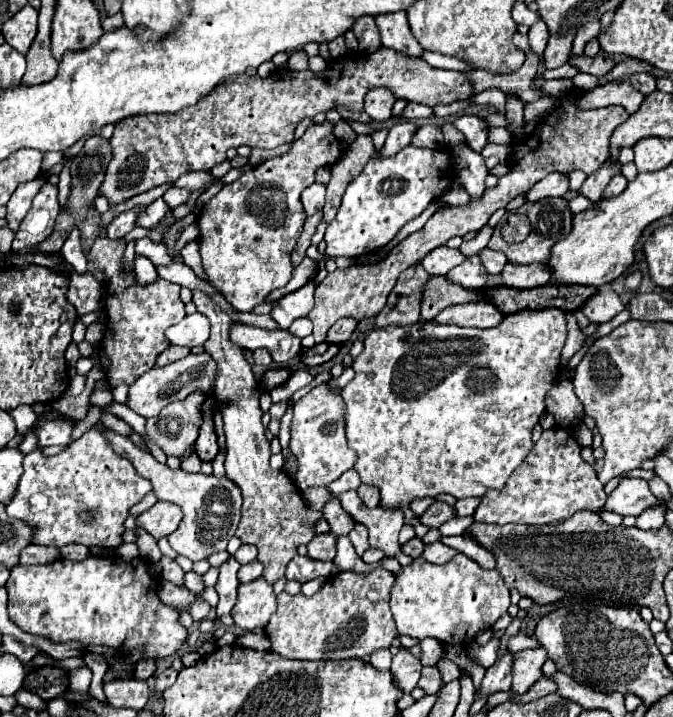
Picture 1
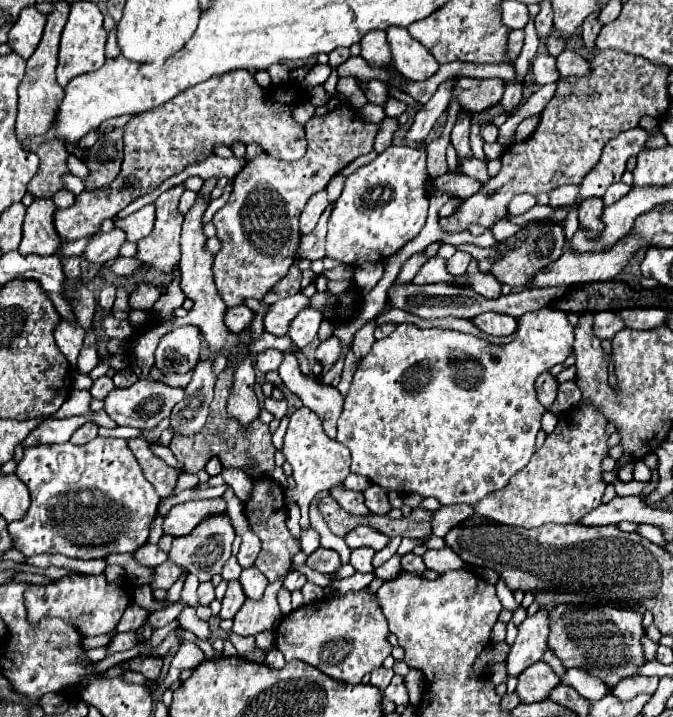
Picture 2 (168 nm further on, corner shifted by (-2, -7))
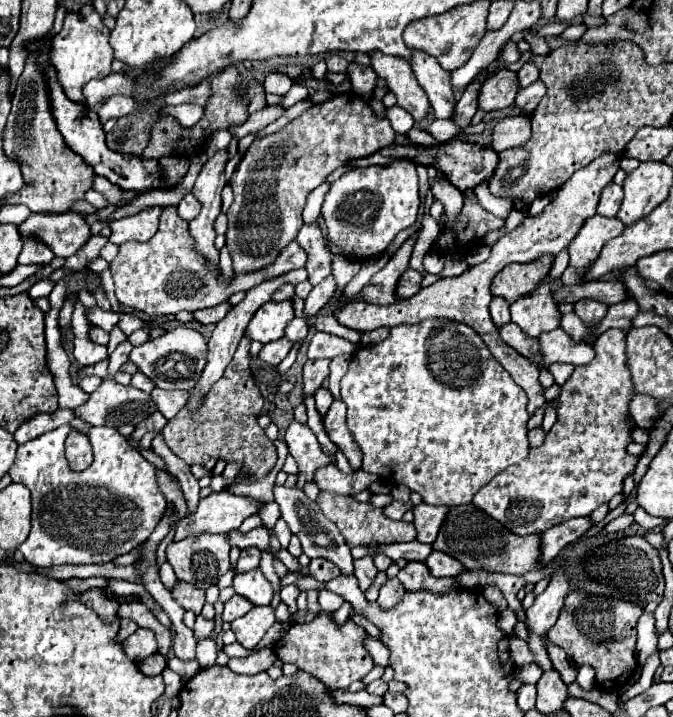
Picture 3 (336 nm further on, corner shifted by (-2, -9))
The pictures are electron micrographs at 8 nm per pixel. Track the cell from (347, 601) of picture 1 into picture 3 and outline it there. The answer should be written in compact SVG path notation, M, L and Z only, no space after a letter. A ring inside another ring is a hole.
M320 613L310 623L292 623L286 635L274 645L274 653L280 661L294 663L310 675L316 675L330 689L348 689L352 681L364 679L374 667L374 659L364 647L366 637L366 629L356 625L352 617L344 625L338 625L330 613Z

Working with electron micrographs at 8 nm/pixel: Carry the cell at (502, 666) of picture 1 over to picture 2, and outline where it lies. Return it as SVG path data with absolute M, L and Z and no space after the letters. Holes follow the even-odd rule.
M540 607L534 615L526 617L518 625L518 637L516 643L510 649L508 655L508 675L516 677L530 665L538 663L548 649L548 633L550 633L550 621L548 621L548 609Z

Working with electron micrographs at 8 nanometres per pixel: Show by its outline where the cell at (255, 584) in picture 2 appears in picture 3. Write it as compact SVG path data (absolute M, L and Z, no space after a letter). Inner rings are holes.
M252 569L248 573L236 573L234 589L238 595L246 597L252 605L270 605L274 591L260 569Z

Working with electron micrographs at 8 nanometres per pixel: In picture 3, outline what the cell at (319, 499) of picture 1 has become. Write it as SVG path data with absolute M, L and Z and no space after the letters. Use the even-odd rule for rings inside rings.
M324 491L318 495L316 503L322 509L322 513L332 523L336 523L336 527L340 529L340 535L344 537L344 541L348 543L348 547L356 547L356 545L378 545L378 543L400 543L400 541L414 541L416 539L414 523L392 521L392 519L384 517L382 509L378 509L374 505L358 503L356 499L340 497L340 495L334 495L334 493L324 493Z

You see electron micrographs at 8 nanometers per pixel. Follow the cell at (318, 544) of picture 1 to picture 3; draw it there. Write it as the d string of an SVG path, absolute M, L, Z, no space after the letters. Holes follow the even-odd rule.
M312 559L308 569L310 569L310 577L318 581L330 581L340 575L340 569L334 563L328 563L328 559Z

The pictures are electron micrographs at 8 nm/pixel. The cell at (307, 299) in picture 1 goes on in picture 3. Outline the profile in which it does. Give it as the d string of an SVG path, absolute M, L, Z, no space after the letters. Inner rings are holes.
M268 301L260 307L246 327L246 335L260 343L272 343L284 337L284 327L294 319L294 301Z

